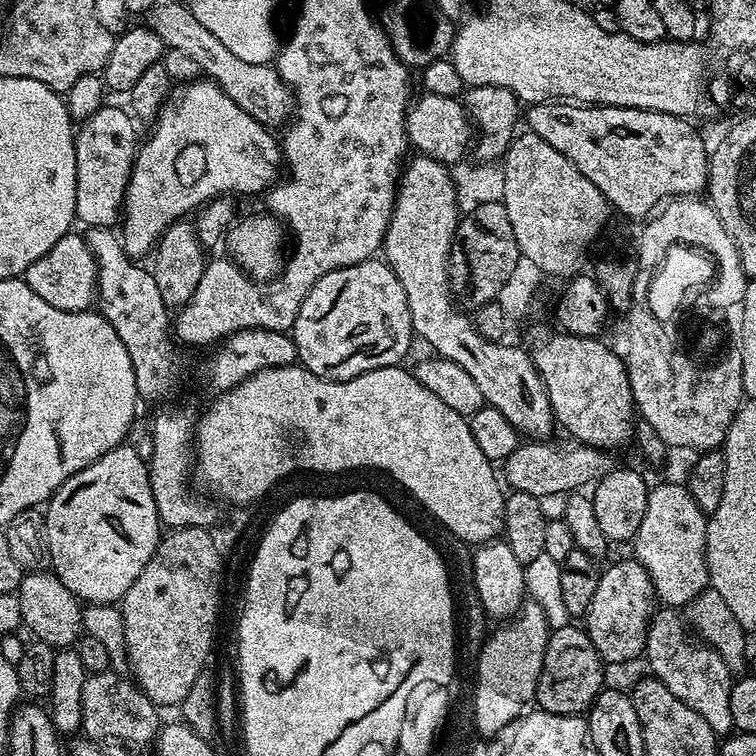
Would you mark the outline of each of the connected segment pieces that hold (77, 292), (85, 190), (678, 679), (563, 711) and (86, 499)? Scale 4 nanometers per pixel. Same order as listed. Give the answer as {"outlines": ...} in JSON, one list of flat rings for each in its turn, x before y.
{"outlines":[[[70,230,42,258,30,262,30,266,24,272,23,281,42,298,42,302,50,302,58,310,67,312,86,312,93,307,97,299,96,294,96,259,90,250,90,246,84,241,79,231]],[[111,106,102,107,94,114,90,114,90,118,83,120,74,132,76,220,89,228,112,228,115,220,117,223,122,216,124,195,138,151,135,124,137,121,127,111,125,112]],[[657,609,648,623,647,646,645,648,645,661,652,670,651,675,660,680,676,698,686,702,692,710,698,712,709,723,717,736,726,736,733,731,733,718,730,711,730,690,734,674,728,663,717,651,707,644,690,636,687,621,683,615,675,609]],[[569,624,566,627,553,629,548,636,546,654,543,655,543,668,540,671,538,686,536,687,537,707,546,713,559,716,573,716,585,713,591,707,600,691,603,691,606,666,597,653,597,648,590,642,590,638,583,627]],[[128,442,119,444,118,447,111,448,109,452,98,457,90,466,78,470,78,474,74,474,58,491,52,493,46,504,44,525,46,526,46,534,48,535,48,558,51,571,60,579,62,586,66,586,66,590,70,590,70,594,74,594,77,600,83,602,85,605,116,604,117,602,123,601,126,590,130,590,130,586,134,586,138,574,142,574,146,562,150,562,150,558,156,552,156,547,160,545,162,539,160,515,154,506,154,494,150,486,148,466,145,457,140,457,131,448,130,444]]]}

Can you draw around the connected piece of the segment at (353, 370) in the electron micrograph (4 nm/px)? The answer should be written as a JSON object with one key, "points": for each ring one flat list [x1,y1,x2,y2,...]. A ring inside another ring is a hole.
{"points":[[383,259,363,260,361,264,339,268,318,278,310,294,306,294,290,335,296,343,299,363,327,380,349,380,370,370,399,365,414,341,408,295]]}

